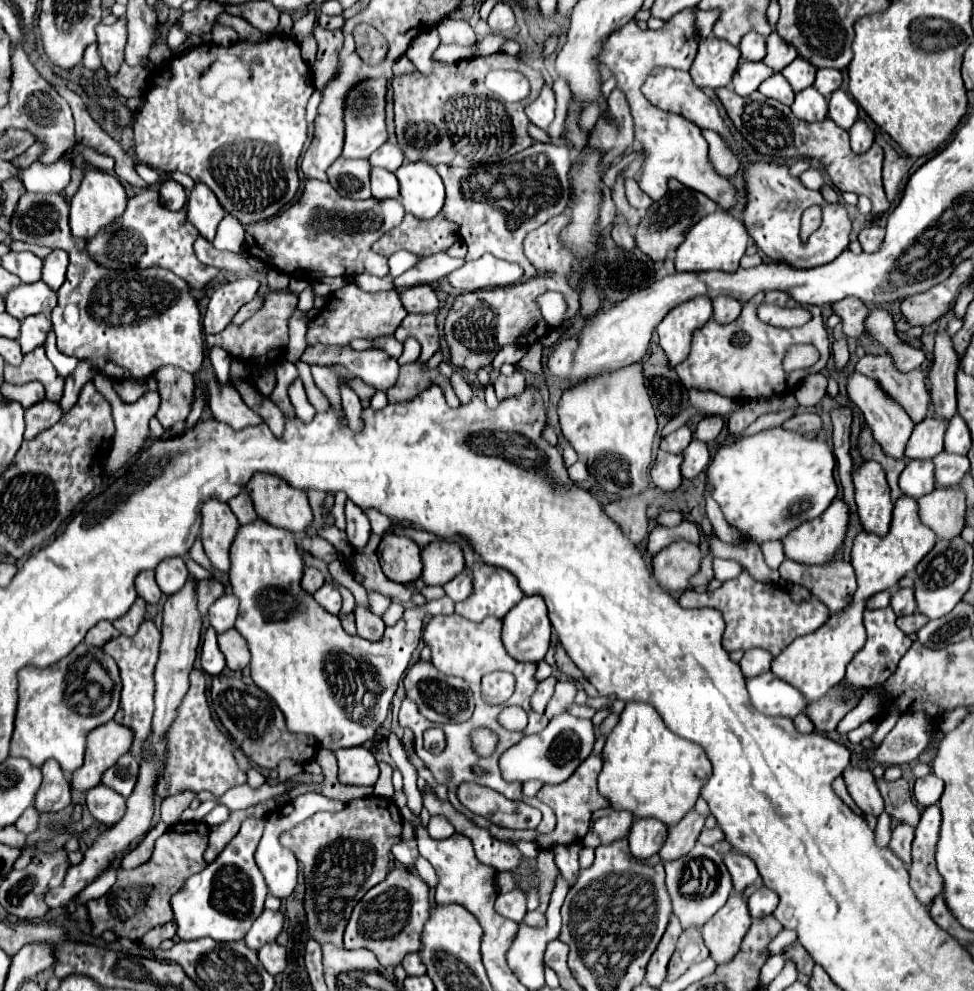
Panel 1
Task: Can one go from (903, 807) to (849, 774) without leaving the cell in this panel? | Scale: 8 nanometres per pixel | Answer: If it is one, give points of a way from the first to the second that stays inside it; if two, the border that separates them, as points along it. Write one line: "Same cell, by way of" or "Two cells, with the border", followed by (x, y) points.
Two cells, with the border (876, 778), (880, 793), (882, 794), (885, 803), (884, 812)

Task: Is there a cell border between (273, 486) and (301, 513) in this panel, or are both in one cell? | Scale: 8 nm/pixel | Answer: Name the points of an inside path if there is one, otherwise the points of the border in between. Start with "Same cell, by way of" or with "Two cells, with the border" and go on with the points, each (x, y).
Same cell, by way of (286, 522)

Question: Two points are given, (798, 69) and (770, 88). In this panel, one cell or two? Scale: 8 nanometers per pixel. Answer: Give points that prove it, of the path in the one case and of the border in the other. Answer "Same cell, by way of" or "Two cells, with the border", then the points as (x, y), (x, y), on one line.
Two cells, with the border (781, 73), (786, 78), (786, 81), (790, 83), (795, 93)

